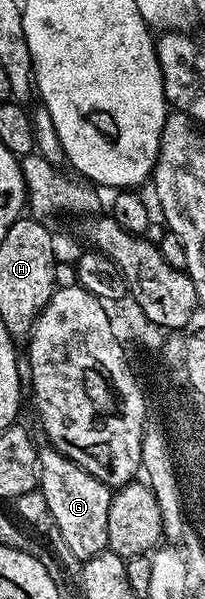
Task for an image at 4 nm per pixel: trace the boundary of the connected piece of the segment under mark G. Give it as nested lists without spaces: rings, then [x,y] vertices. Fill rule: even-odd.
[[[50,444],[38,447],[39,452],[39,485],[37,490],[43,494],[49,512],[53,514],[55,525],[61,534],[61,546],[78,560],[86,560],[97,556],[107,549],[109,540],[109,504],[112,487],[101,480],[89,476],[85,468],[73,464],[61,452],[57,452]]]

